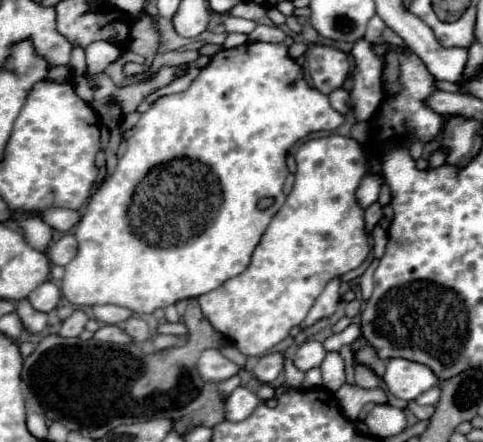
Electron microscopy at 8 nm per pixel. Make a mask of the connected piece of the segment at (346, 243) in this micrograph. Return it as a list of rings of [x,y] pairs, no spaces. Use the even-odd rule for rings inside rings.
[[[319,137],[305,141],[297,149],[295,161],[297,171],[293,191],[287,195],[283,207],[273,215],[271,223],[261,235],[261,241],[251,253],[249,267],[241,275],[225,281],[221,287],[197,297],[201,311],[213,329],[219,331],[229,343],[235,343],[235,347],[245,357],[261,357],[269,353],[277,343],[287,339],[291,329],[303,323],[323,287],[333,277],[341,277],[347,271],[359,267],[369,253],[363,217],[365,209],[355,197],[355,191],[367,173],[363,147],[351,137]]]

